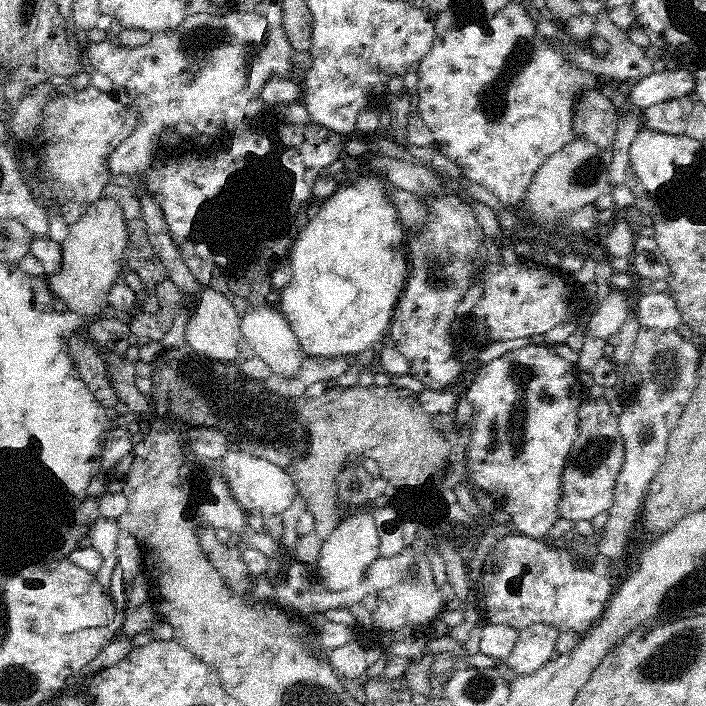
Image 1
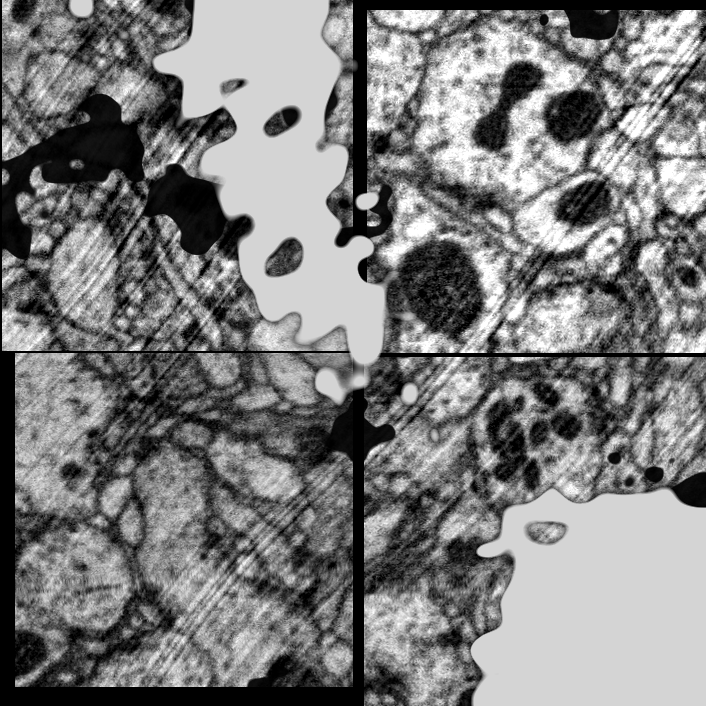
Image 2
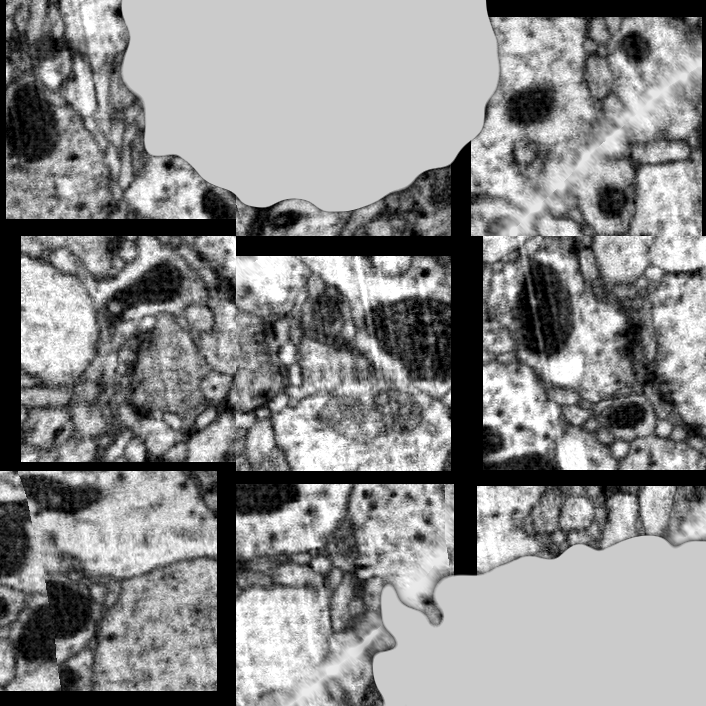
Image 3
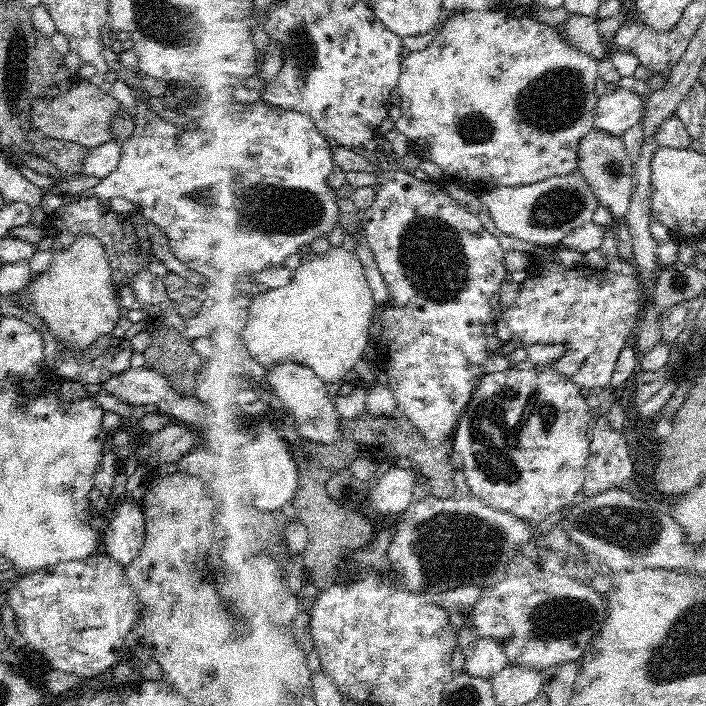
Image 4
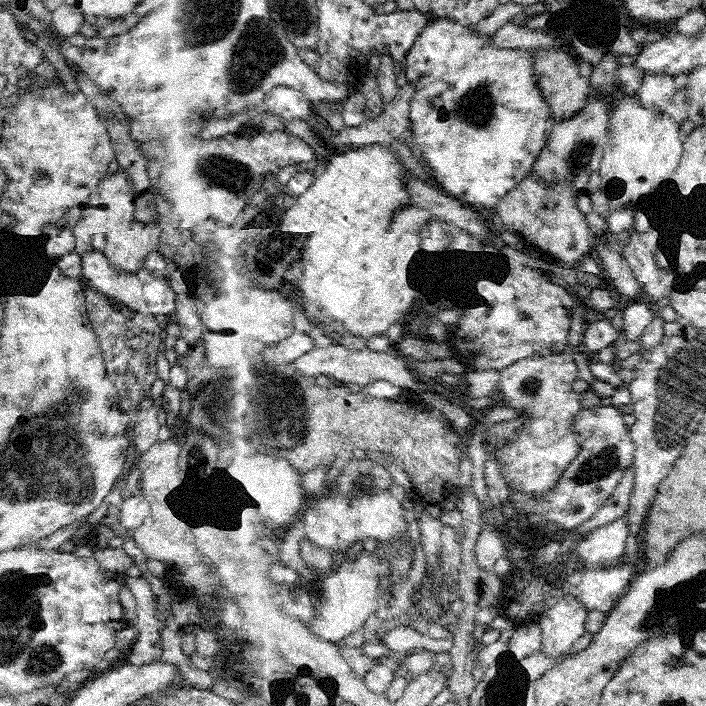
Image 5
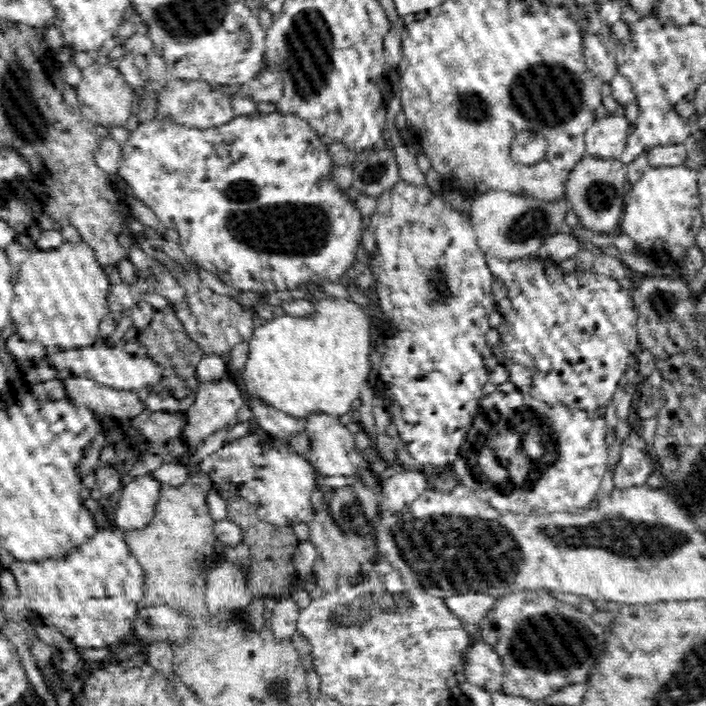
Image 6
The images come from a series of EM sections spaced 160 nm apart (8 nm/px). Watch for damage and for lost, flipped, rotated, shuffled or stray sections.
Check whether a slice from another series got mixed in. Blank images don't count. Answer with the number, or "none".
none

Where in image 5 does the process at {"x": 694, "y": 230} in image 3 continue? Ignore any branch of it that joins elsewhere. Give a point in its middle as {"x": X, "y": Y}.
{"x": 638, "y": 152}

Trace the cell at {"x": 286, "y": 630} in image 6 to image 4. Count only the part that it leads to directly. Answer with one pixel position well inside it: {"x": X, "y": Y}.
{"x": 278, "y": 602}

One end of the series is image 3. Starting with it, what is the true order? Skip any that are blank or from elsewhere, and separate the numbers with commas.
3, 6, 4, 2, 1, 5

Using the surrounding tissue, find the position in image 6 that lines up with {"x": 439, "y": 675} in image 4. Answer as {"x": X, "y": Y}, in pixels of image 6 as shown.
{"x": 442, "y": 674}

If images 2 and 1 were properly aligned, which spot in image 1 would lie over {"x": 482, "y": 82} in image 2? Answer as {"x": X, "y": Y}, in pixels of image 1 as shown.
{"x": 480, "y": 54}

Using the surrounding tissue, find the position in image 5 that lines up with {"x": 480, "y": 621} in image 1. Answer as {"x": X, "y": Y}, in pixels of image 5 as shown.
{"x": 500, "y": 633}

